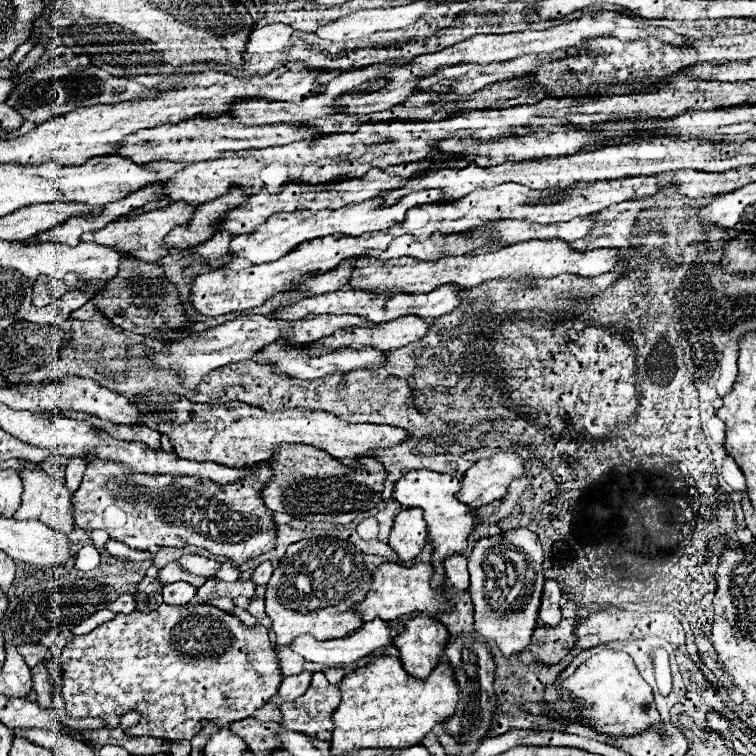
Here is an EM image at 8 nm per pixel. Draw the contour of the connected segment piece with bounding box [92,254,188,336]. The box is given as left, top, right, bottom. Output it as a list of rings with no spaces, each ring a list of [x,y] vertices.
[[[124,254],[124,262],[120,264],[120,274],[116,274],[116,278],[112,278],[112,282],[104,286],[104,292],[96,294],[92,302],[106,318],[112,320],[112,324],[142,336],[148,334],[148,330],[172,330],[188,326],[182,302],[178,300],[178,290],[168,282],[162,266],[138,262],[128,254]]]

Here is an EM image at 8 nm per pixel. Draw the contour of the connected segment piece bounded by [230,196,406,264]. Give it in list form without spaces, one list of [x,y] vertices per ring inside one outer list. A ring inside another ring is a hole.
[[[376,196],[372,200],[360,202],[360,204],[346,204],[338,210],[320,210],[318,214],[312,214],[308,210],[304,212],[292,212],[292,214],[284,214],[278,222],[266,222],[264,226],[260,226],[258,230],[250,232],[250,234],[238,234],[232,238],[232,250],[230,254],[234,258],[244,258],[250,264],[264,264],[270,260],[276,260],[284,254],[288,254],[288,250],[294,250],[298,244],[312,240],[312,238],[320,238],[320,236],[360,236],[364,232],[374,232],[374,230],[386,230],[394,224],[398,224],[404,218],[406,212],[402,212],[400,208],[400,200],[392,206],[384,206],[382,196]]]

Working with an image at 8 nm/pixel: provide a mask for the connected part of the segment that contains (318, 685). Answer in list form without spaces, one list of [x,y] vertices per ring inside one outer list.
[[[314,672],[308,690],[300,698],[284,702],[280,706],[282,724],[294,732],[316,736],[320,740],[330,740],[332,732],[330,714],[338,704],[340,704],[338,686],[332,686],[322,672]]]

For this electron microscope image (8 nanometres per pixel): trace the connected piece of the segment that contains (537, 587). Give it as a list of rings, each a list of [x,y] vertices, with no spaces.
[[[516,528],[500,536],[482,538],[476,542],[468,558],[470,596],[474,602],[474,632],[500,648],[504,658],[522,652],[536,628],[540,596],[544,586],[542,576],[542,546],[534,532]]]

